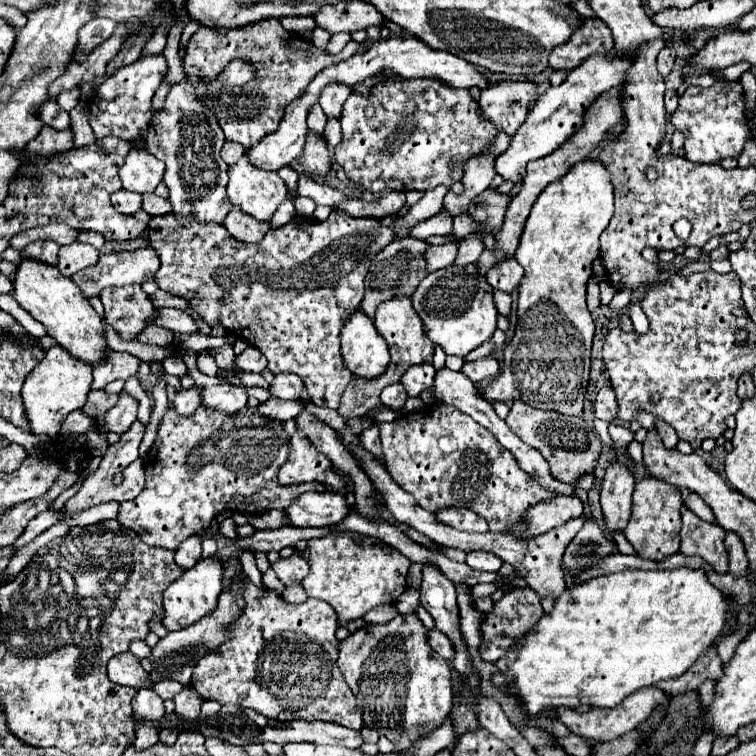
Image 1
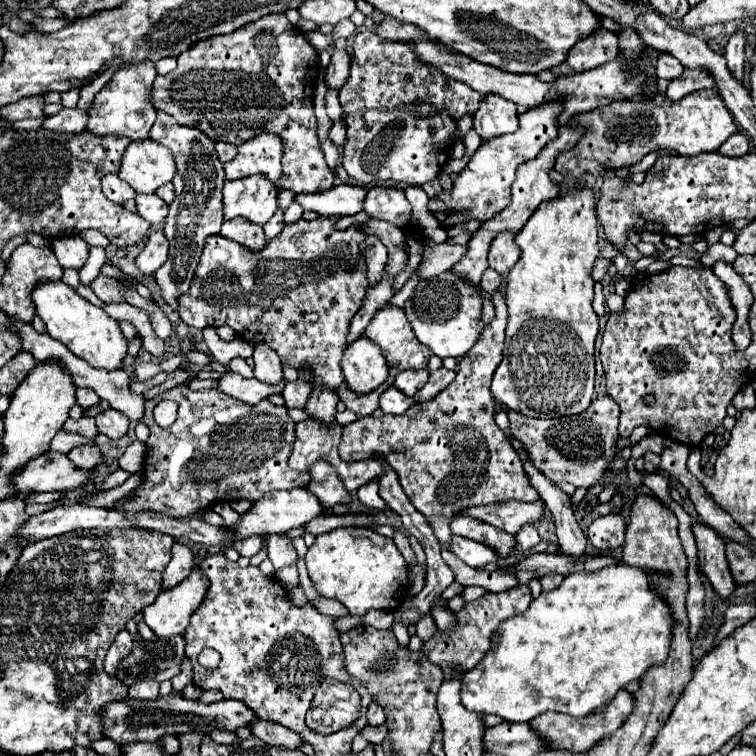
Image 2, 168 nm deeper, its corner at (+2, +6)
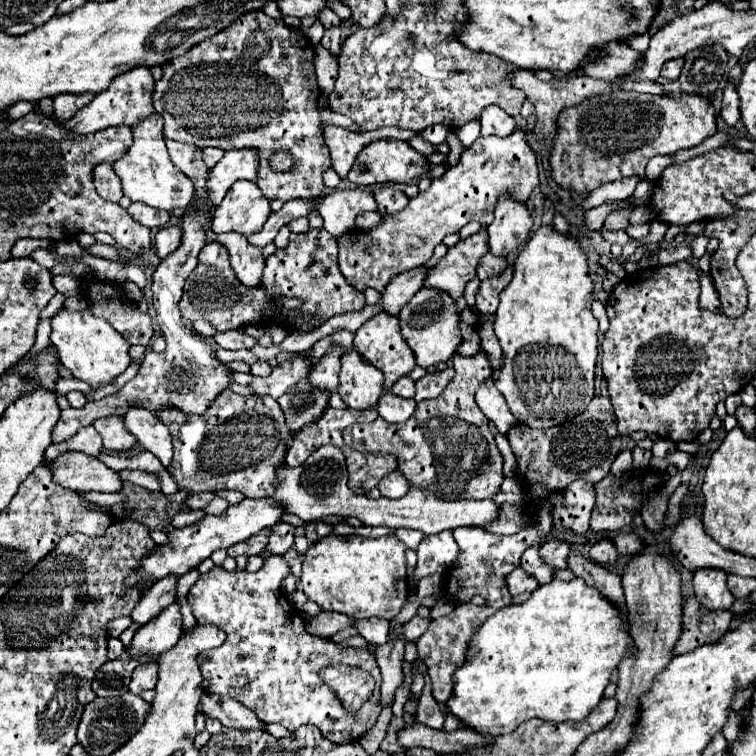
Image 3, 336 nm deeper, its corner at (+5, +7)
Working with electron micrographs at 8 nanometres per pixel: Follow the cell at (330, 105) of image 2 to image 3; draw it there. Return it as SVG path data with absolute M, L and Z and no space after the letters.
M321 44L315 46L315 74L317 84L323 92L333 92L333 84L337 78L337 60L331 52L327 52Z

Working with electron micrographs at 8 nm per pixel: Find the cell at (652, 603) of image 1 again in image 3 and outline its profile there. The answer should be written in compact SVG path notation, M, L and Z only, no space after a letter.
M581 578L569 582L551 580L549 584L539 586L527 602L497 610L473 634L465 664L453 674L453 694L445 702L447 710L459 716L465 726L493 736L509 734L521 722L531 718L579 722L601 702L603 690L621 660L637 658L637 648L631 642L629 632L629 618L625 618L611 600L605 600L597 588L587 586Z

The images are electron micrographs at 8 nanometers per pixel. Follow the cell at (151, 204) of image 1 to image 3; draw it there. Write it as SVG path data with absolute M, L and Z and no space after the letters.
M131 204L127 210L139 224L157 230L169 220L169 212L161 212L159 208L149 208L147 204Z

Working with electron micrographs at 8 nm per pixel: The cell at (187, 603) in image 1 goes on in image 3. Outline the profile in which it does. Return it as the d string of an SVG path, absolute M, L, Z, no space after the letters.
M173 602L169 608L165 608L165 612L159 612L153 620L149 620L149 624L139 626L129 646L129 654L163 654L165 650L173 648L173 644L177 644L181 628L181 606L179 602Z

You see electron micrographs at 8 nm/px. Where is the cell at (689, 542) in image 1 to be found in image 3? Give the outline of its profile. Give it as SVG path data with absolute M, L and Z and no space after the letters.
M699 568L695 570L695 596L707 610L717 608L731 608L735 602L733 594L727 588L727 572L721 572L717 568Z

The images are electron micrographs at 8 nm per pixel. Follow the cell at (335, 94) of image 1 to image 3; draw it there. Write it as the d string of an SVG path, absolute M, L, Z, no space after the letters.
M339 28L325 30L325 36L321 40L321 46L327 48L333 56L339 56L339 52L341 52L341 30Z

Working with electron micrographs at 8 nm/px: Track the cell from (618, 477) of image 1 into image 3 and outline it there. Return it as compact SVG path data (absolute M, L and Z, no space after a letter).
M603 536L595 540L595 544L589 550L589 558L597 564L613 564L617 560L617 548L613 548L613 540L609 536Z

